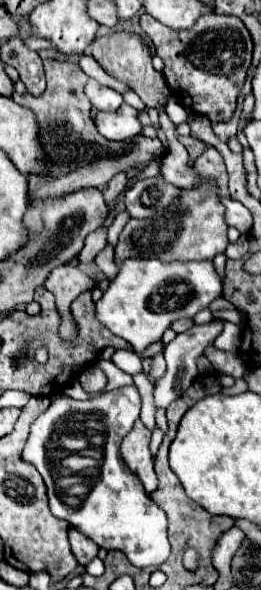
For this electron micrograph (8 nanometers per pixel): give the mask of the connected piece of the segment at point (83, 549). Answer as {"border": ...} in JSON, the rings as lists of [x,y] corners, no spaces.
{"border":[[[71,528],[71,530],[69,530],[69,542],[71,542],[71,550],[75,552],[75,558],[77,558],[83,566],[85,566],[91,558],[95,558],[97,552],[99,552],[99,546],[97,546],[91,538],[83,536],[77,528]]]}

